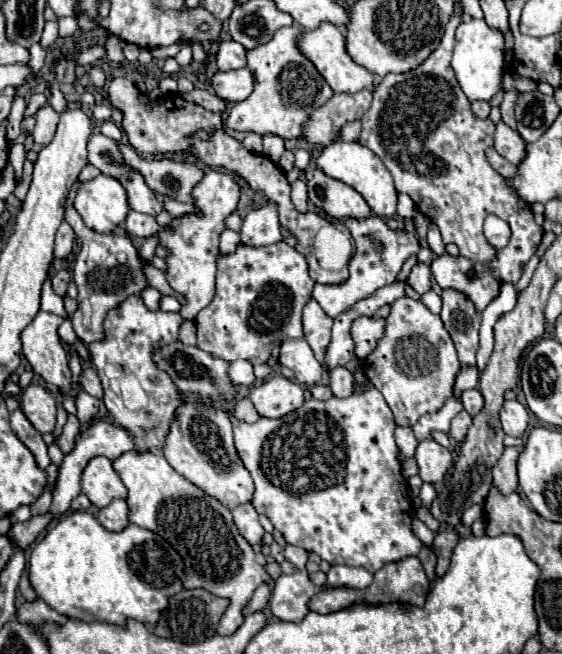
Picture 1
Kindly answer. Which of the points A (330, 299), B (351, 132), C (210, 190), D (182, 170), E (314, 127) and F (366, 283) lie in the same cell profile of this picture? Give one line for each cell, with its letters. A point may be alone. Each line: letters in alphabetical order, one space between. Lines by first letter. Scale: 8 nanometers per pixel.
A F
B
C
D
E

